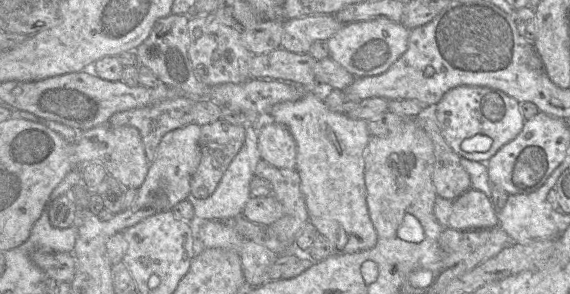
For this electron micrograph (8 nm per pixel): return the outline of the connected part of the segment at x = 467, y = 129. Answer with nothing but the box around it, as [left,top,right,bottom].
[431,86,525,163]

